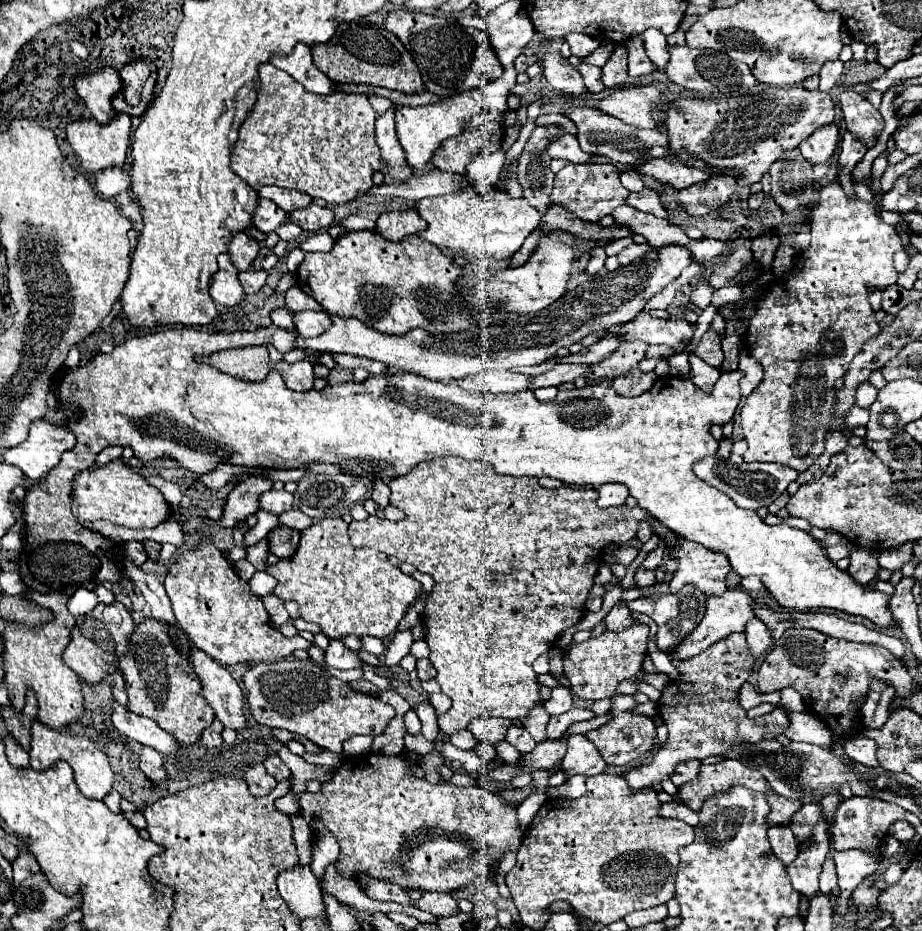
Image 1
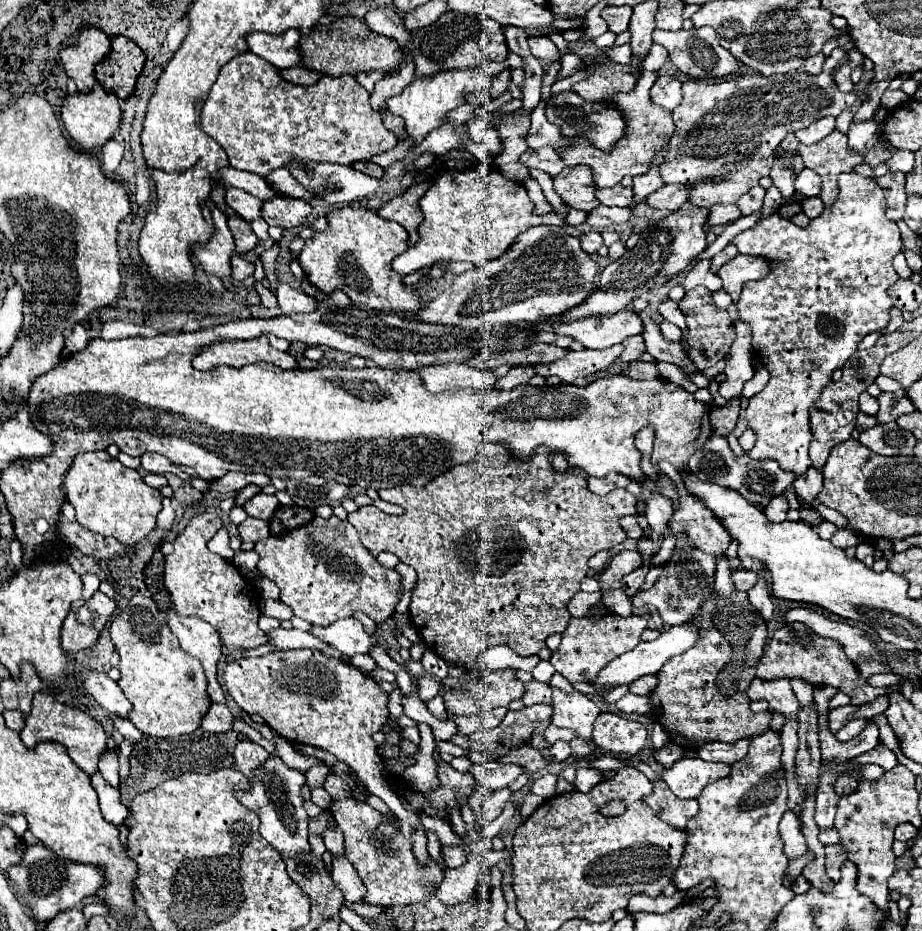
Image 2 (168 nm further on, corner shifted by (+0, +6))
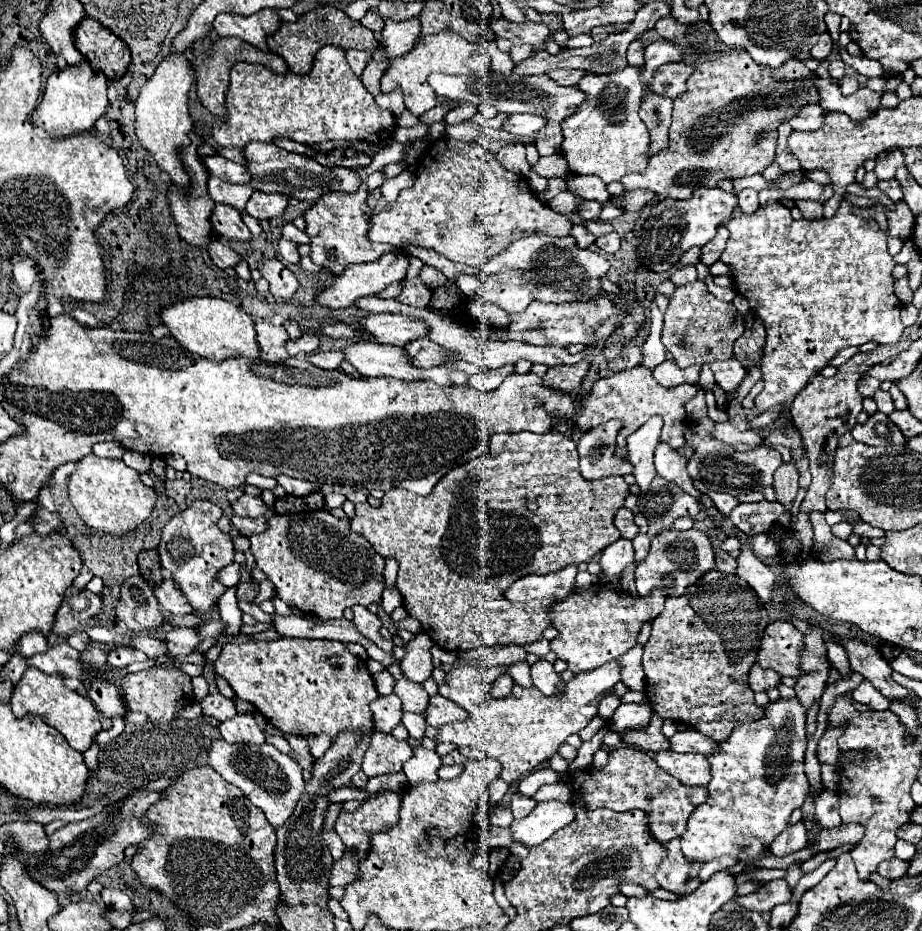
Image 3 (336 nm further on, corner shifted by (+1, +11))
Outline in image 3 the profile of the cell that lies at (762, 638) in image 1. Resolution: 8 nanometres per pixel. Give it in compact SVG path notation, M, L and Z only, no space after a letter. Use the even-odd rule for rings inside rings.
M755 535L753 537L753 551L757 557L773 557L779 553L779 545L775 545L775 541L771 541L771 537L765 535Z

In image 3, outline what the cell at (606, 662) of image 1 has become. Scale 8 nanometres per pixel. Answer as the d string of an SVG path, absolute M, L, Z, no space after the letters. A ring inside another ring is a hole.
M601 583L577 589L569 597L555 601L549 609L551 625L559 631L559 635L551 641L551 651L557 653L557 657L563 659L573 673L597 669L599 665L621 657L635 645L643 623L653 623L653 619L661 615L665 597L667 595L661 589L653 589L649 595L641 597L623 589L603 587Z

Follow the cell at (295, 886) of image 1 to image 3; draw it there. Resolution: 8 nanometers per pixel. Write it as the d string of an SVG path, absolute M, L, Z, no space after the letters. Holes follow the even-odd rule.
M215 739L209 745L209 765L225 781L229 781L231 785L237 785L253 805L263 809L263 813L267 815L267 821L275 829L293 815L293 809L305 791L301 765L293 757L283 755L279 749L275 749L269 743L231 745L223 739Z

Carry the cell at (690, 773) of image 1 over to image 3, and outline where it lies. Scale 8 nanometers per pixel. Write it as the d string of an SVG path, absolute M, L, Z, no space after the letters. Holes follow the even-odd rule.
M653 713L651 725L649 725L647 729L621 733L621 741L627 743L627 745L633 745L633 747L639 747L639 749L643 749L643 751L649 751L649 753L665 751L665 749L669 749L669 741L667 741L667 737L661 733L661 723L663 723L663 719Z

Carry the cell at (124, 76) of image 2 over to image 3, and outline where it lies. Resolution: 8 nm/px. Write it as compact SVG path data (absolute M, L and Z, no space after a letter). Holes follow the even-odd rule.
M83 19L75 27L75 47L97 71L101 69L111 79L121 79L131 63L129 47L95 19Z

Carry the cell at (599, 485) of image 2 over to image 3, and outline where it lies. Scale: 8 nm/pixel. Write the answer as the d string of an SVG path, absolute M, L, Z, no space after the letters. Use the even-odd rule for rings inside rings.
M613 419L581 435L577 441L577 451L581 457L579 469L585 479L603 479L631 473L631 461L615 455L615 437L621 427L621 421Z

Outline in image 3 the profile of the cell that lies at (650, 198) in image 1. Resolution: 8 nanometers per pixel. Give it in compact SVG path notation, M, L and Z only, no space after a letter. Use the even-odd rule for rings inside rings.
M571 173L565 177L565 183L567 183L567 191L571 191L579 199L607 203L611 197L607 191L607 185L603 181L599 181L599 177L581 177L581 175Z

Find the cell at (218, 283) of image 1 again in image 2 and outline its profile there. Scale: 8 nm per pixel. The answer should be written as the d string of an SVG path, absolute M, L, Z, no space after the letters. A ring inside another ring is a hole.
M208 202L208 206L212 208L212 216L214 216L214 224L216 224L216 234L210 238L210 242L206 246L194 246L194 256L200 262L200 266L204 268L204 272L226 280L232 274L232 266L230 266L230 258L234 254L234 238L228 230L228 222L226 216L212 204Z

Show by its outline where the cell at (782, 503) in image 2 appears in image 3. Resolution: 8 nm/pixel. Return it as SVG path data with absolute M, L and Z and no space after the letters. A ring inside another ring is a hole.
M769 501L739 503L731 511L729 519L745 535L759 535L759 533L767 533L771 525L783 525L785 529L791 523L791 513L785 511L783 505Z

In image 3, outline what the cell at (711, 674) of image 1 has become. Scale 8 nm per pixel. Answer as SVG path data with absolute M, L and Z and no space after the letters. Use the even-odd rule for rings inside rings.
M713 569L711 573L707 573L703 579L699 579L695 585L689 585L685 589L685 593L681 597L669 597L665 601L665 611L653 621L653 633L651 633L651 639L649 643L643 647L643 669L645 669L645 679L647 679L647 687L645 687L645 697L649 699L649 703L653 705L653 711L659 713L661 719L671 719L675 721L677 725L685 727L685 729L697 729L701 733L705 733L707 737L715 739L715 741L721 741L725 737L731 735L735 723L747 723L747 721L757 721L763 717L763 707L757 707L755 701L753 701L753 691L747 683L747 675L749 675L749 669L751 665L755 663L757 659L757 651L759 651L759 645L761 645L761 637L763 637L763 631L765 627L769 625L769 615L767 615L767 609L765 605L761 603L761 599L755 595L755 591L739 577L739 575L729 575L729 573L719 573L717 569Z

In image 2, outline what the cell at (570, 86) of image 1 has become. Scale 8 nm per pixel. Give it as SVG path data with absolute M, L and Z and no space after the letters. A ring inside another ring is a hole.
M530 36L528 44L530 44L530 52L534 58L542 58L546 62L558 62L562 58L560 50L548 36Z

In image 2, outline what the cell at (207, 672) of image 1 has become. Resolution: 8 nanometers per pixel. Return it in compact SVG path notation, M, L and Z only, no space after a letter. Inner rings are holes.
M168 608L166 614L168 614L168 626L172 634L176 634L180 648L202 662L204 672L208 676L210 700L218 704L226 704L224 690L216 680L216 664L222 656L222 644L216 630L208 622L202 622L200 618L178 616L172 608Z

